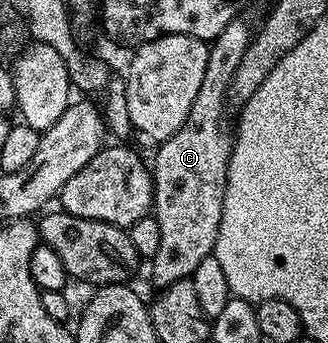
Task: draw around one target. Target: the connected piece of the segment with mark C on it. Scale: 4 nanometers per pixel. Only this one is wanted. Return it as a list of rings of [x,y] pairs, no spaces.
[[[241,17],[233,18],[210,43],[208,68],[204,68],[204,84],[192,100],[188,120],[171,138],[157,147],[152,161],[154,200],[152,217],[160,224],[160,248],[152,260],[154,282],[158,288],[189,279],[200,260],[211,257],[224,212],[224,192],[228,164],[234,147],[232,126],[226,123],[226,106],[230,81],[240,68],[240,58],[250,44],[251,31],[246,31]]]

